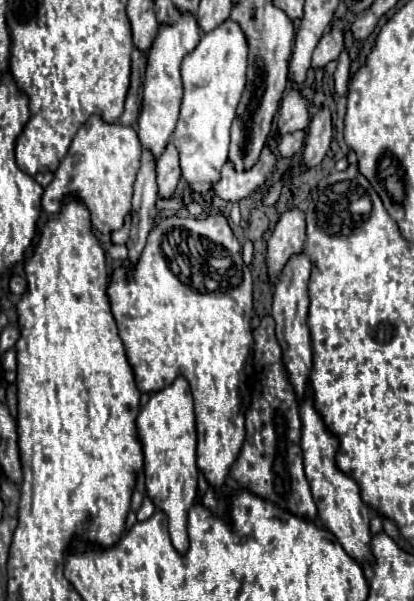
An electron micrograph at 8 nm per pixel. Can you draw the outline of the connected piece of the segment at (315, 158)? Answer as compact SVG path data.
M321 109L313 119L307 129L307 139L305 139L305 151L303 151L303 161L305 165L319 165L329 149L333 135L333 123L329 109Z

